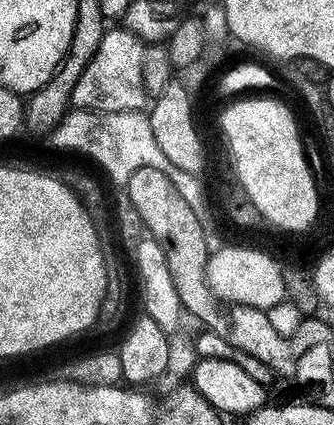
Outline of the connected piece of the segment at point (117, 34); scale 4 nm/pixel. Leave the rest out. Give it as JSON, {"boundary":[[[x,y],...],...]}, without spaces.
{"boundary":[[[111,27],[104,37],[98,38],[98,43],[93,59],[89,59],[89,63],[81,71],[81,79],[77,79],[77,87],[73,87],[72,106],[75,109],[88,109],[91,113],[140,112],[149,101],[142,79],[145,43],[122,27]]]}

